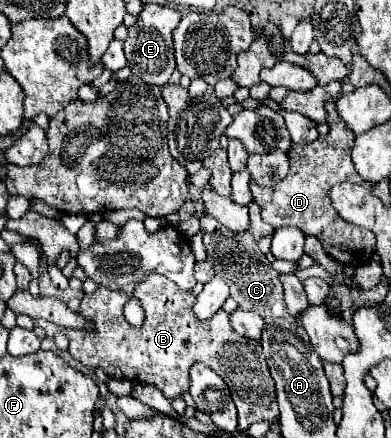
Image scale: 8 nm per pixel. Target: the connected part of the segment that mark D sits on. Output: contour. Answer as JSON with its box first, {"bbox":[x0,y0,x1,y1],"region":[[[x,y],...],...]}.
{"bbox":[249,101,375,265],"region":[[[329,101],[327,103],[327,123],[331,127],[329,135],[319,137],[317,141],[309,145],[293,145],[291,151],[287,153],[291,159],[291,169],[285,179],[275,183],[273,187],[259,187],[255,183],[249,183],[249,189],[253,193],[255,203],[261,209],[261,219],[273,225],[275,229],[293,225],[299,227],[305,235],[315,235],[327,255],[337,259],[339,263],[349,263],[349,265],[363,265],[371,259],[375,253],[375,235],[369,233],[367,229],[359,229],[353,223],[347,223],[339,217],[335,207],[331,205],[329,191],[335,183],[341,181],[351,181],[357,185],[369,185],[363,179],[359,179],[359,173],[355,171],[355,165],[351,161],[351,149],[355,143],[355,133],[347,129],[343,119],[337,113],[337,103]]]}

